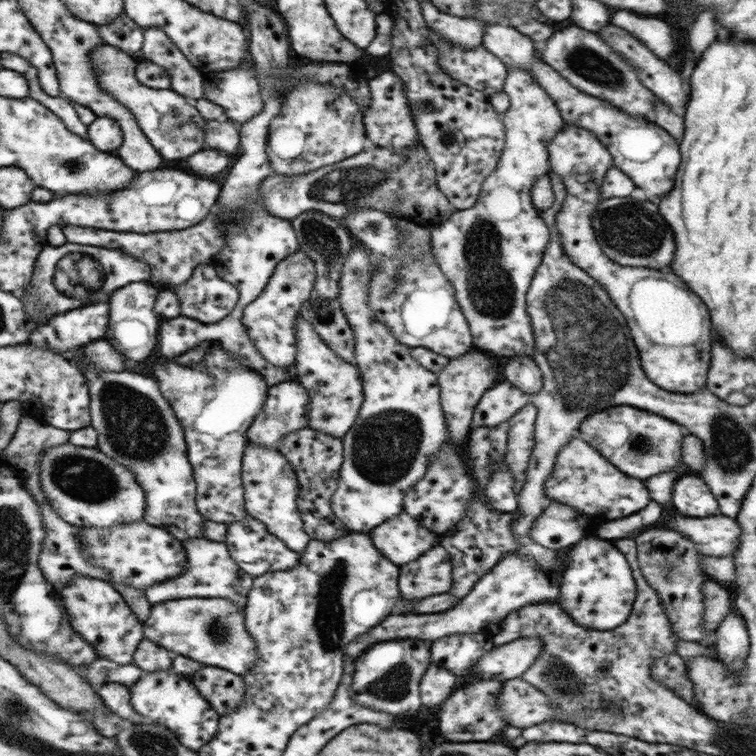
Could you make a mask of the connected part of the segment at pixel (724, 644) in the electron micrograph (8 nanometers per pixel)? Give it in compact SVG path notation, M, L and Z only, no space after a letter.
M733 607L718 629L716 629L715 649L717 660L728 667L728 673L738 673L744 667L749 653L749 632L744 617Z

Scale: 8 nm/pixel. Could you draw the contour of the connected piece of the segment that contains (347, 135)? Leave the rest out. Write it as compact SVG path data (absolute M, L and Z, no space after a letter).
M300 79L292 87L292 91L285 94L280 114L270 122L266 153L272 163L272 174L298 175L298 173L306 173L306 171L338 163L362 152L366 138L363 112L352 95L344 93L342 89L330 83L320 83L316 79L306 79L306 81Z

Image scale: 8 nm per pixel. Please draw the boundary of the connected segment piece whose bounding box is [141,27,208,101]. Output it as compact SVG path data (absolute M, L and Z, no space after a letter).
M144 28L143 31L142 54L170 74L173 91L191 101L204 98L203 86L208 78L190 63L162 28Z

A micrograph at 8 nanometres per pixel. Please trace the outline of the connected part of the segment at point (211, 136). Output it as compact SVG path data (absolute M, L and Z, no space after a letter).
M228 119L209 120L205 125L206 146L227 153L238 152L240 148L241 125Z

